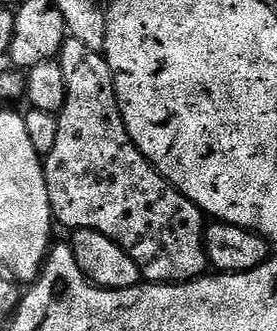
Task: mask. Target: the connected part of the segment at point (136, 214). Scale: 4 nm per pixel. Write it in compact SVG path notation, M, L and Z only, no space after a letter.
M68 37L56 62L60 69L64 69L66 100L64 109L57 114L56 145L52 153L44 156L48 201L55 224L59 228L70 227L71 232L92 229L104 233L104 237L116 241L116 245L120 245L120 249L124 249L124 253L136 261L145 282L191 283L193 279L203 278L208 271L207 216L196 204L188 201L184 193L177 191L130 140L118 108L112 69L105 54L88 49L88 45Z

